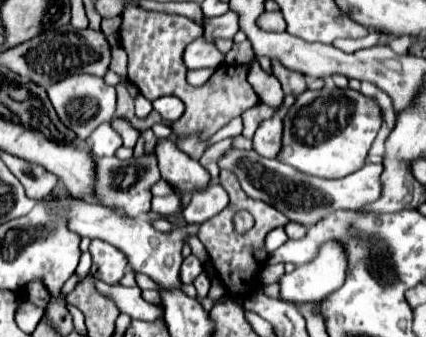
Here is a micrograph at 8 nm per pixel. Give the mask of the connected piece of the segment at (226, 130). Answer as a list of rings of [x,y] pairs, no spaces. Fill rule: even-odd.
[[[238,116],[238,118],[234,118],[232,122],[228,122],[224,128],[220,128],[210,140],[208,140],[208,144],[214,144],[214,142],[218,142],[218,140],[224,140],[224,138],[232,138],[232,136],[238,136],[238,134],[242,134],[242,118]]]

